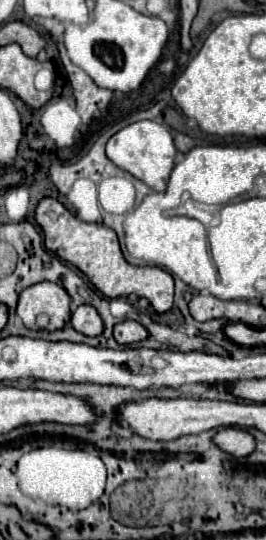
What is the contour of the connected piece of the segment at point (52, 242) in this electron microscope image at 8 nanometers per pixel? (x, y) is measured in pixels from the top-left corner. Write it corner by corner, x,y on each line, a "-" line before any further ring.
46,197
38,203
36,221
42,227
44,245
60,259
80,269
105,298
128,297
134,293
138,297
146,297
156,313
168,313
172,309
174,277
160,267
134,267
126,263
118,237
112,229
98,223
78,221
58,199
52,197

